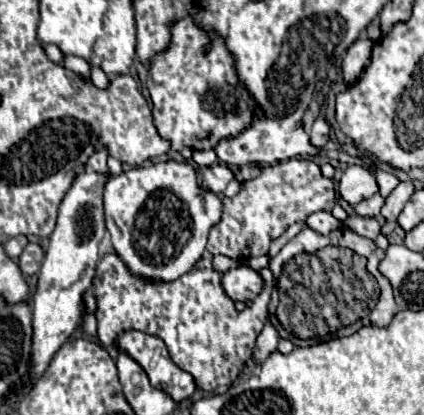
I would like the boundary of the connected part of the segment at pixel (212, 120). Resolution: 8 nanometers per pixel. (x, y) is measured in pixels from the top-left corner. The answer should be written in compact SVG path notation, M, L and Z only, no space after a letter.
M183 17L171 23L171 43L165 51L157 53L151 59L151 67L147 73L147 89L153 103L151 111L157 133L171 143L173 151L181 151L183 147L189 147L193 151L213 149L221 139L237 137L239 133L243 133L243 129L249 129L251 119L257 111L255 99L251 97L251 93L247 93L247 87L239 81L239 75L235 73L235 57L231 57L231 51L227 49L223 37L219 37L219 33L203 29L193 17Z

